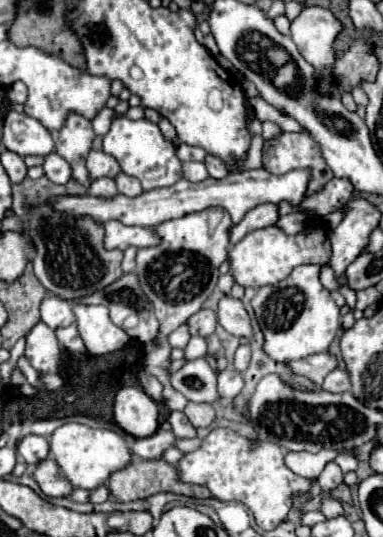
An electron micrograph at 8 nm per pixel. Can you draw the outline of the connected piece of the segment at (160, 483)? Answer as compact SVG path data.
M133 460L133 462L129 462L129 466L113 472L109 476L107 488L115 502L131 502L131 500L139 500L139 498L149 498L159 492L175 492L175 494L183 494L183 496L191 496L191 498L209 498L211 496L209 490L203 486L181 482L177 478L177 470L163 460Z

